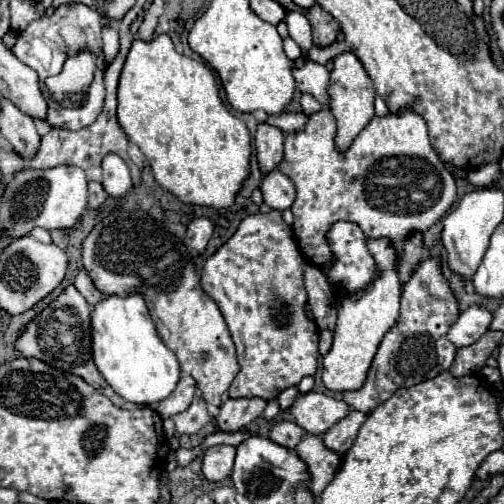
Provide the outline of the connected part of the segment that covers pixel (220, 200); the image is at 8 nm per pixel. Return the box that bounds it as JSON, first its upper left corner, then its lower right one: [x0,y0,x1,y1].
[117,35,251,209]

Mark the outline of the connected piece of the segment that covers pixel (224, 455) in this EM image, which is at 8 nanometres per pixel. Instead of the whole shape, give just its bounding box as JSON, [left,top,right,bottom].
[203,445,235,481]

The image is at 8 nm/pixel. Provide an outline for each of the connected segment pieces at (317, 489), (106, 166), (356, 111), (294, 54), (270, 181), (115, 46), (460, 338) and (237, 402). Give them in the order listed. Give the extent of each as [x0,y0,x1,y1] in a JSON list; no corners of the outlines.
[[295,433,341,495],[101,155,131,197],[327,53,375,153],[283,37,305,61],[261,169,295,211],[103,27,119,65],[447,305,493,347],[217,397,267,431]]

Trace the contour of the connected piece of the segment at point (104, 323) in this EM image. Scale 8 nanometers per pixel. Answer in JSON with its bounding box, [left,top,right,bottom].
[91,293,179,405]

